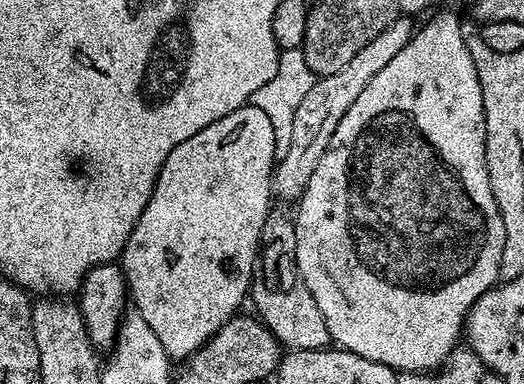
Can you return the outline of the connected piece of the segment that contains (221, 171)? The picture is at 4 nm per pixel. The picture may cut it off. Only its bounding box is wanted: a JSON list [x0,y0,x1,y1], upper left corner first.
[122,103,276,359]

